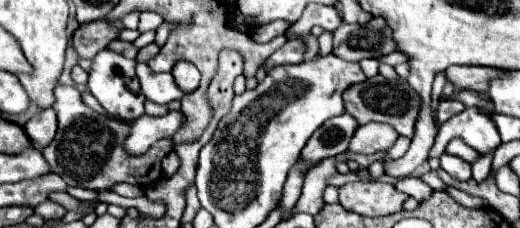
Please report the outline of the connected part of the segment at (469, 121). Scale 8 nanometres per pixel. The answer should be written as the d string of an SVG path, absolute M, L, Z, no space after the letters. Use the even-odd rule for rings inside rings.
M466 107L460 115L454 115L450 121L442 123L428 159L440 157L444 153L444 145L454 137L462 137L478 153L488 153L502 143L490 115L482 113L476 107Z

